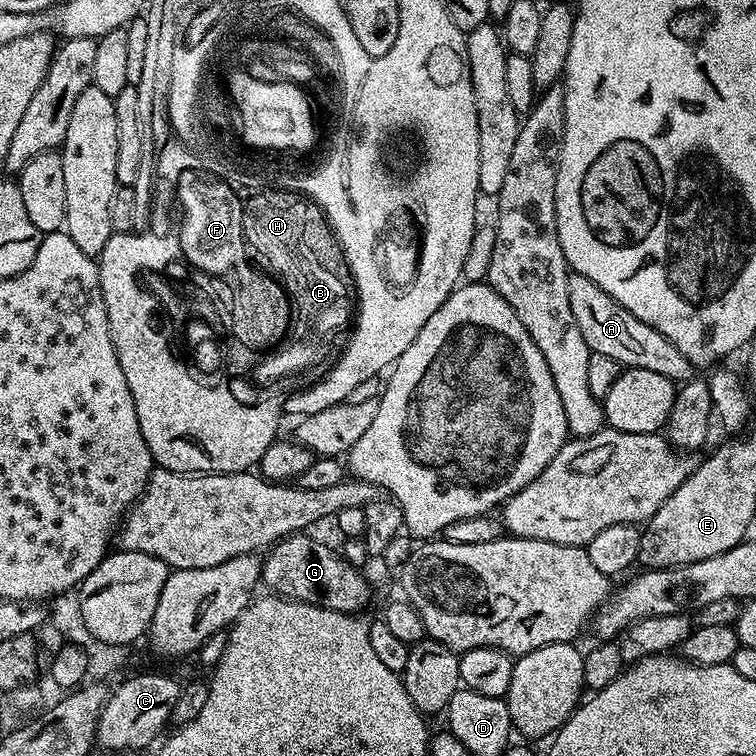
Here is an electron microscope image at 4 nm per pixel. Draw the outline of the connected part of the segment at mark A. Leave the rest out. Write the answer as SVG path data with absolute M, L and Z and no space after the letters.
M572 272L566 282L566 298L570 298L570 310L574 314L574 322L578 322L578 330L582 330L582 338L586 338L586 346L589 352L607 354L614 358L622 366L630 368L645 368L655 370L658 374L666 374L673 382L687 382L693 379L694 369L686 354L670 342L658 330L646 326L626 306L614 302L606 290L594 286L590 278L582 274Z

